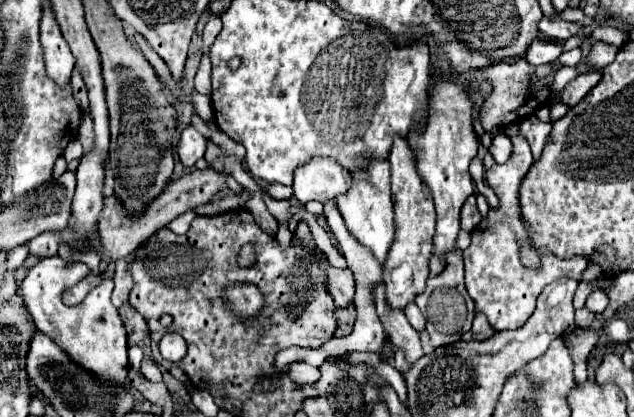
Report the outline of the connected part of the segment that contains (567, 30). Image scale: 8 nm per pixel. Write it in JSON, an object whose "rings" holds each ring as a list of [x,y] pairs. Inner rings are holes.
{"rings":[[[555,16],[555,18],[543,18],[539,22],[539,32],[555,42],[565,42],[567,38],[575,36],[581,30],[581,24],[577,22],[565,22],[563,18]]]}

